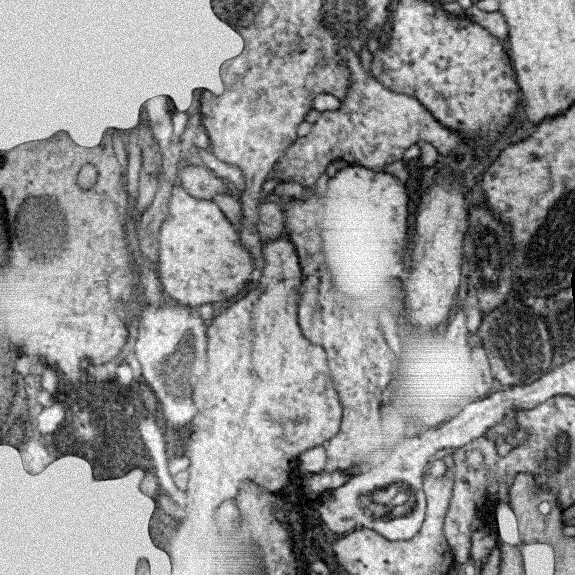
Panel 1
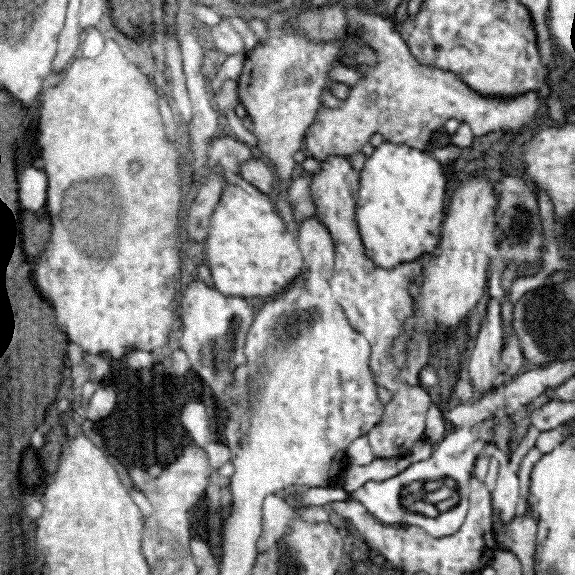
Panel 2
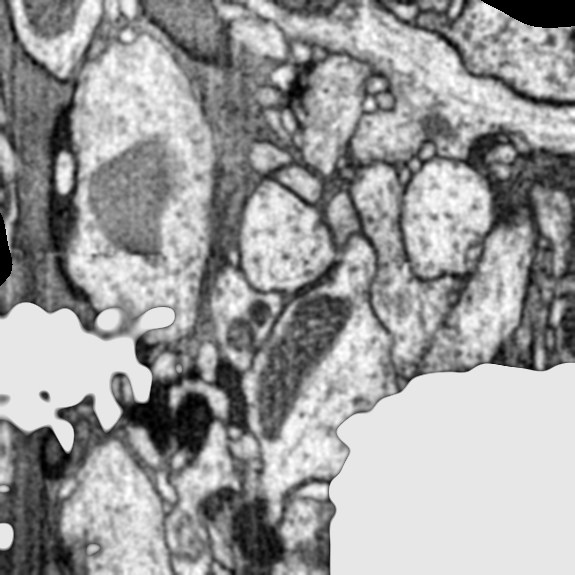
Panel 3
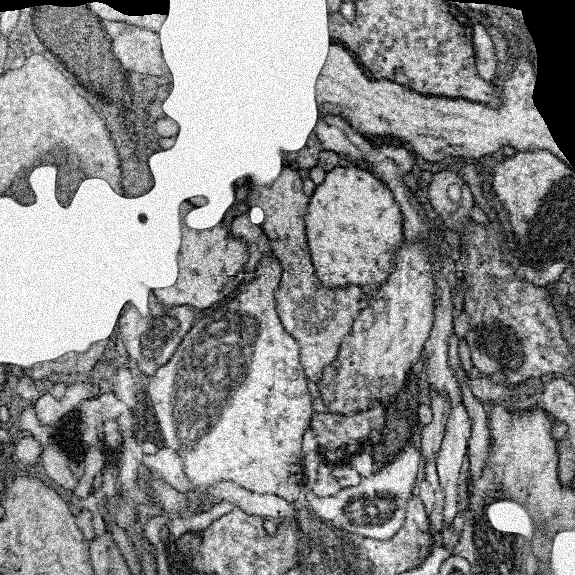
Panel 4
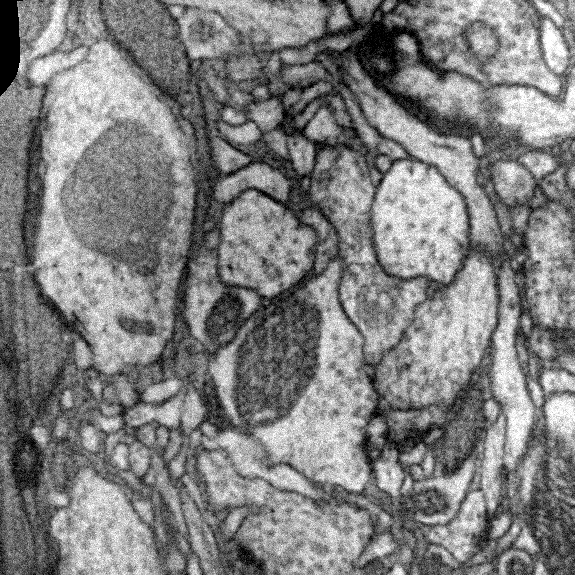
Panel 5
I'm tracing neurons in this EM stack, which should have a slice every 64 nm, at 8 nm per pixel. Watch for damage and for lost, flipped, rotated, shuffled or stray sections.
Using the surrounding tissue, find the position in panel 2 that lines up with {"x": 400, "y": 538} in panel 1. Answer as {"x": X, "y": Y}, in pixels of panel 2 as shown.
{"x": 444, "y": 530}

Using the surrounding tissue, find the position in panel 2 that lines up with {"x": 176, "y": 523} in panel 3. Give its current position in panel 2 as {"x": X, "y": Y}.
{"x": 153, "y": 533}

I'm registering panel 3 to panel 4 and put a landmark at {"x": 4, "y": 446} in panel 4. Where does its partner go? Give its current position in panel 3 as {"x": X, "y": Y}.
{"x": 87, "y": 419}

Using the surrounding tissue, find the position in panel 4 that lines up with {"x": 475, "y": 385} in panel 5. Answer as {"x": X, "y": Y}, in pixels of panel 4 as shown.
{"x": 410, "y": 393}

